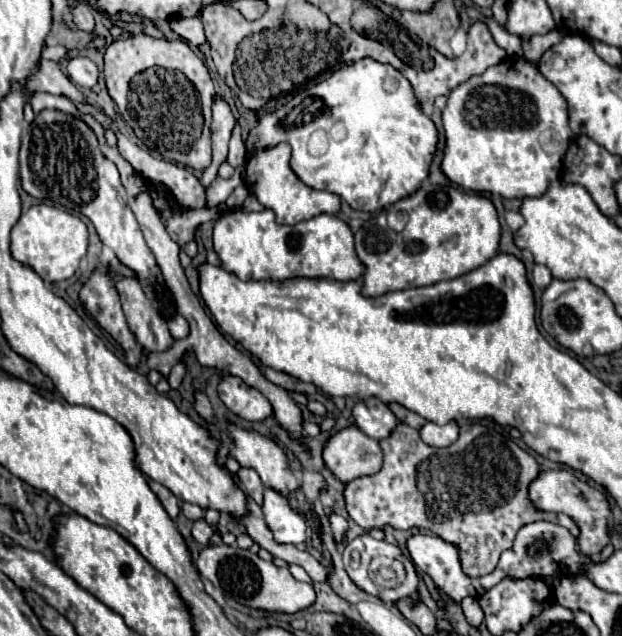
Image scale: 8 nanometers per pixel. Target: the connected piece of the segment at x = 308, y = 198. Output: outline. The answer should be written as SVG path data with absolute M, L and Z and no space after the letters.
M284 143L272 147L272 149L264 149L264 151L256 153L254 157L250 157L246 163L246 177L248 177L246 187L250 189L250 193L256 195L256 199L266 209L272 209L276 213L276 221L280 225L296 225L300 221L312 219L322 213L336 215L340 211L340 197L336 197L334 193L316 191L316 189L310 189L308 185L304 185L292 173L288 161L290 161L290 149Z

